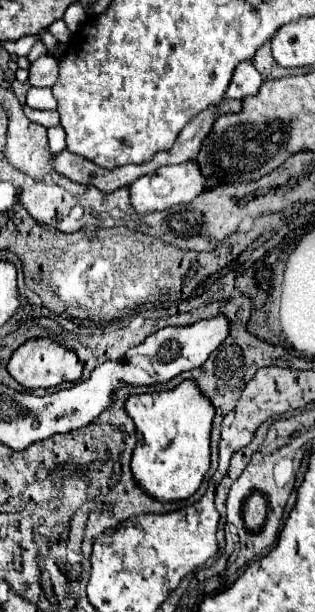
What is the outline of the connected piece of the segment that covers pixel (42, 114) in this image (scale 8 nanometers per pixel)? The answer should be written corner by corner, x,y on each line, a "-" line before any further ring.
23,106
27,118
35,124
41,124
45,128
51,128
51,126
57,126
59,124
59,112
57,110
35,110
31,106

